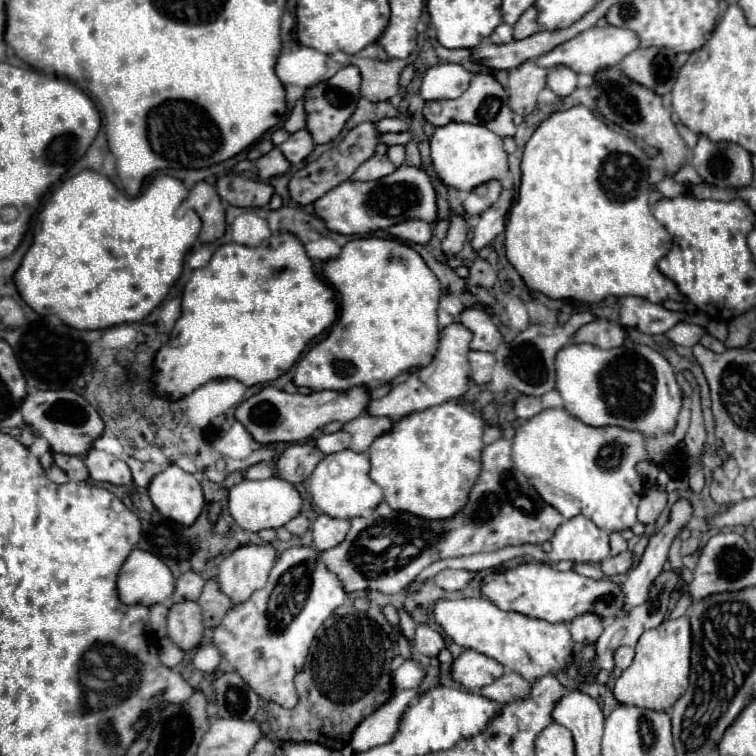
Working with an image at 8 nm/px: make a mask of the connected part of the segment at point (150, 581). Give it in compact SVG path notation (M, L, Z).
M135 548L121 566L117 588L123 604L153 606L173 594L175 578L157 556Z

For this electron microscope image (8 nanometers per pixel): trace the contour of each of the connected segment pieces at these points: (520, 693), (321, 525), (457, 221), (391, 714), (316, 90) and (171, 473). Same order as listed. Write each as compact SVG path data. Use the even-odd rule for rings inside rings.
M505 672L499 680L495 680L493 684L489 684L481 690L483 696L497 700L501 704L509 704L513 700L523 700L529 696L529 692L531 692L531 684L515 672Z
M319 514L317 520L313 522L311 532L313 532L315 548L319 552L323 552L323 550L329 550L345 540L345 536L349 532L349 520L339 520L339 518Z
M453 216L451 218L451 228L449 228L449 234L443 240L443 248L441 248L445 256L455 256L463 248L463 242L465 242L465 236L467 236L465 226L467 224L465 224L463 216Z
M397 688L393 692L391 700L387 704L383 704L383 708L377 708L371 716L367 716L363 720L363 724L359 724L359 728L355 728L349 746L355 752L365 752L375 746L391 742L399 728L399 720L403 716L403 712L415 698L419 698L419 690Z
M355 66L341 68L333 78L315 84L305 94L305 110L307 110L307 130L311 132L315 144L327 144L333 138L339 136L345 122L357 108L359 100L359 86L361 86L361 74Z
M175 464L151 480L149 496L165 518L183 526L191 526L205 506L199 478Z

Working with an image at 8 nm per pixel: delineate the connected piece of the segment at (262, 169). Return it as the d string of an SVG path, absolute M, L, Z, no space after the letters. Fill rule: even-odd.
M273 148L269 154L261 156L261 158L255 162L255 172L257 172L263 180L269 180L269 178L273 178L273 176L283 176L289 168L291 168L291 164L287 162L287 158L281 154L279 148Z

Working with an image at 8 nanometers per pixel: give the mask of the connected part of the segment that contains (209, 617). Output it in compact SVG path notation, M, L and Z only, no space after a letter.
M209 580L199 596L199 606L203 610L203 620L207 628L215 628L219 624L219 620L223 620L225 612L233 606L231 600L227 600L227 596L223 596L223 592L219 592L217 580Z

